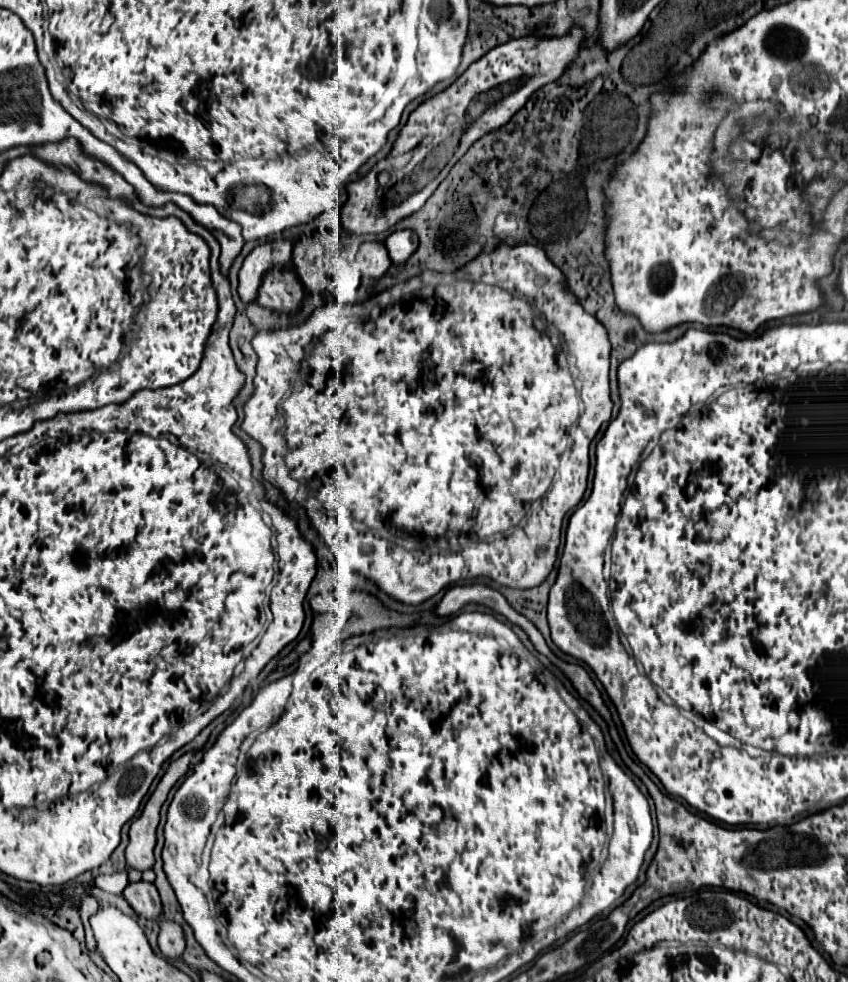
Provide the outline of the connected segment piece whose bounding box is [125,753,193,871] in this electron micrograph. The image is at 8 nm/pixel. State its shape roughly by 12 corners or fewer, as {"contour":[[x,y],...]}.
{"contour":[[193,753],[171,761],[157,789],[131,823],[127,867],[153,867],[159,811],[171,787],[191,765]]}

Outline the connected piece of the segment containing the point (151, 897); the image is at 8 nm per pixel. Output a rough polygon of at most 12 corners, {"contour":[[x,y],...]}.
{"contour":[[129,883],[123,897],[143,919],[161,915],[153,883]]}

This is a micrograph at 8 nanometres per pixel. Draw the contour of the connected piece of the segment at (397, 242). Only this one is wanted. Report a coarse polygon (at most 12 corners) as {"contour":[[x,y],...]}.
{"contour":[[397,231],[385,241],[393,265],[405,265],[417,251],[413,231]]}

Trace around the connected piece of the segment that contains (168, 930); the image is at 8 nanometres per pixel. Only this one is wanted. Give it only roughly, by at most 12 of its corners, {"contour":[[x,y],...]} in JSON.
{"contour":[[161,921],[159,949],[171,961],[173,951],[185,949],[177,923]]}

